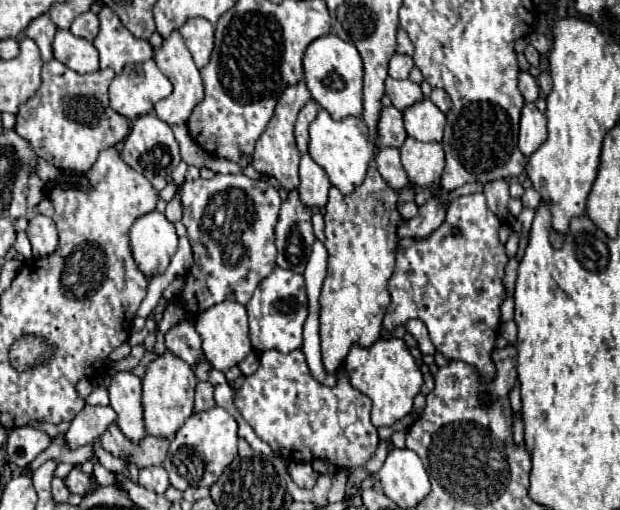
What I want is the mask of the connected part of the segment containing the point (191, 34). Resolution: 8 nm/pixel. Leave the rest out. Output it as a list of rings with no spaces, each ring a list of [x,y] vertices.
[[[192,18],[180,28],[180,34],[196,66],[202,70],[208,64],[210,52],[214,48],[214,24],[210,24],[204,18]]]

